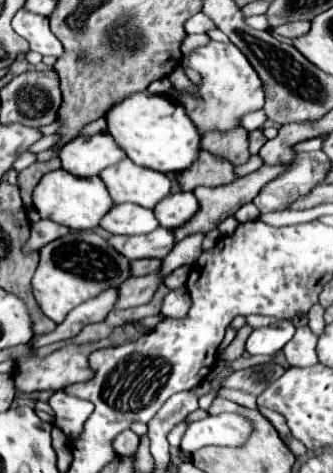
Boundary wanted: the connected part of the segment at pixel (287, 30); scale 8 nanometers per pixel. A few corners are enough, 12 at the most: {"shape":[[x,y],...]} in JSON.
{"shape":[[305,20],[281,24],[273,28],[289,40],[309,32],[311,24]]}

